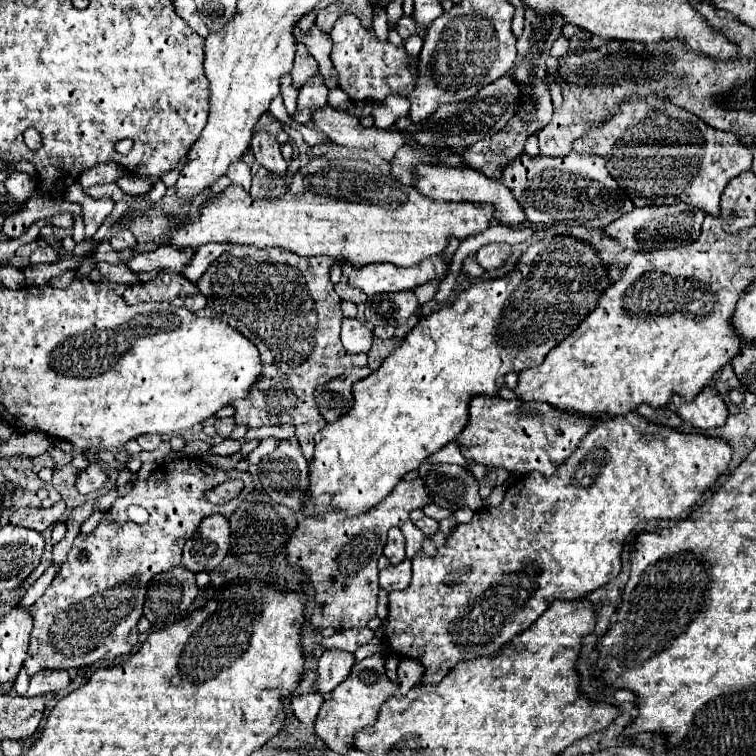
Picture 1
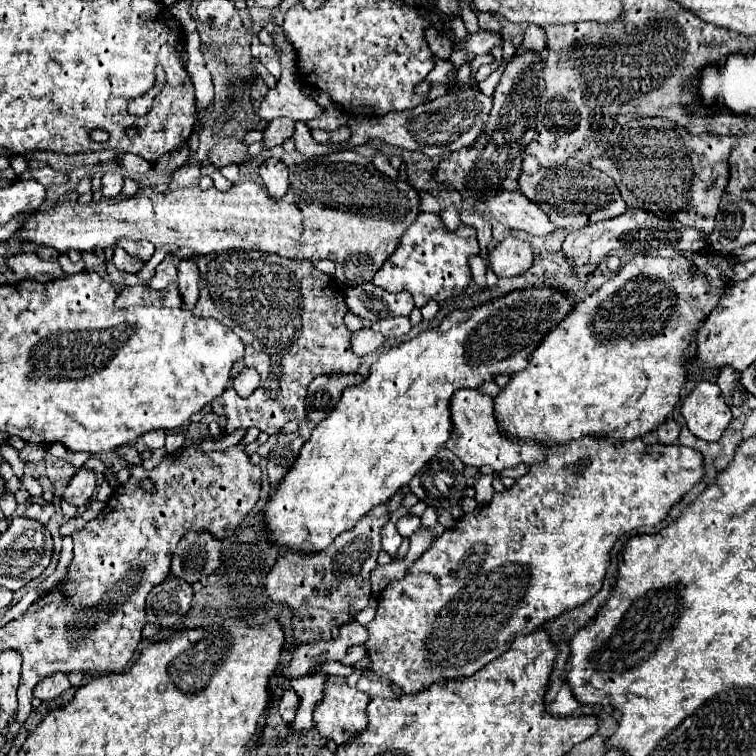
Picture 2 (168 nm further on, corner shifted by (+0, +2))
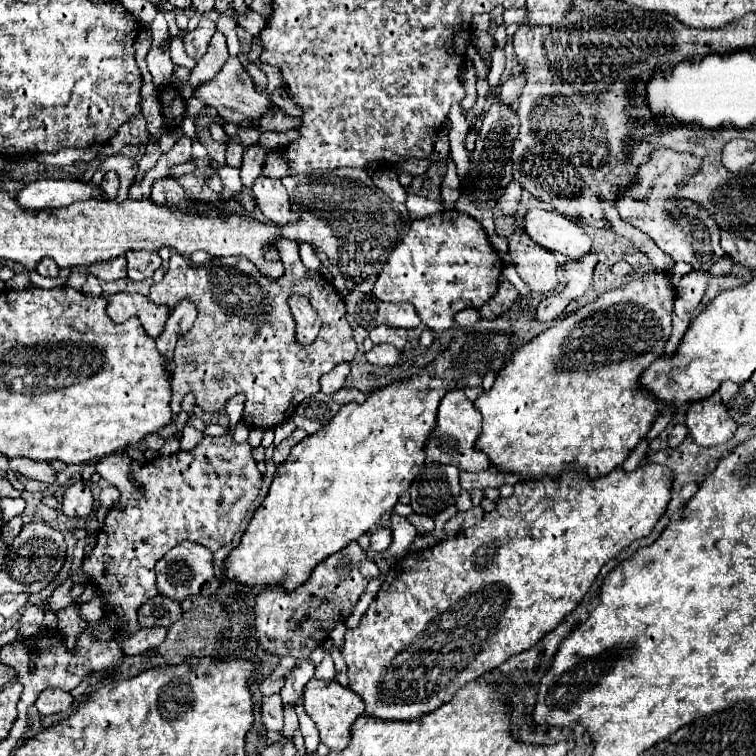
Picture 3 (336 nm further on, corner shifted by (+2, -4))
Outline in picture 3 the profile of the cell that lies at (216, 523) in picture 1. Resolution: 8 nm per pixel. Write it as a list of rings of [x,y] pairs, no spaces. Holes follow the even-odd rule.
[[[181,542],[171,548],[155,566],[161,594],[185,600],[199,594],[213,578],[213,552],[195,542]]]

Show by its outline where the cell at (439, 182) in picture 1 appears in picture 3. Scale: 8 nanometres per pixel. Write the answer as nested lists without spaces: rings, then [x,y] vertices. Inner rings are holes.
[[[527,210],[523,218],[523,230],[539,246],[567,254],[569,258],[581,258],[593,248],[591,238],[573,220],[551,210]]]

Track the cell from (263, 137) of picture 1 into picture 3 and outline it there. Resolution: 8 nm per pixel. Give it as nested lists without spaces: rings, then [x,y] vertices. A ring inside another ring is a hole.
[[[259,176],[251,190],[255,194],[259,210],[263,212],[263,216],[269,222],[287,224],[287,222],[293,222],[297,218],[295,212],[291,210],[291,200],[287,196],[287,190],[279,178]]]

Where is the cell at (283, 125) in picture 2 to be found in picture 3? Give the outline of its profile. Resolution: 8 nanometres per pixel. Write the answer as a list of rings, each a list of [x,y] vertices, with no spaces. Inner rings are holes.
[[[251,144],[245,148],[243,154],[243,166],[241,166],[241,182],[245,186],[253,186],[253,182],[259,178],[263,170],[263,162],[267,158],[267,148],[261,144]]]

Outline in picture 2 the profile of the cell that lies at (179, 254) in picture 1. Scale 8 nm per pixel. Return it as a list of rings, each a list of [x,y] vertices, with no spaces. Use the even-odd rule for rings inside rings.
[[[115,248],[113,250],[113,264],[117,270],[123,270],[123,272],[129,272],[129,274],[137,274],[143,266],[143,262],[139,262],[137,258],[131,258],[127,252],[123,252],[123,248]]]

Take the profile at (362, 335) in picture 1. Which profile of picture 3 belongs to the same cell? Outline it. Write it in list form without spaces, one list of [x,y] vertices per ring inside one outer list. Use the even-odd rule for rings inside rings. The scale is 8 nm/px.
[[[375,344],[365,356],[375,366],[393,366],[399,360],[399,350],[391,344]]]

